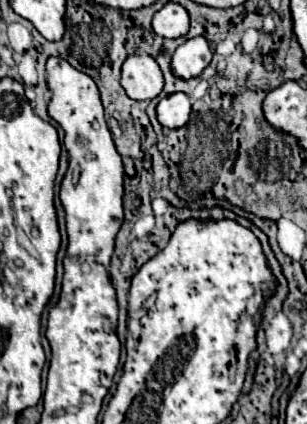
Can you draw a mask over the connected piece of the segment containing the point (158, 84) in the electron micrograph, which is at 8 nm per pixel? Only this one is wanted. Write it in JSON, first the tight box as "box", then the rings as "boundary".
{"box":[121,54,163,100],"boundary":[[[131,54],[121,68],[121,86],[133,100],[151,100],[163,90],[163,74],[149,54]]]}

